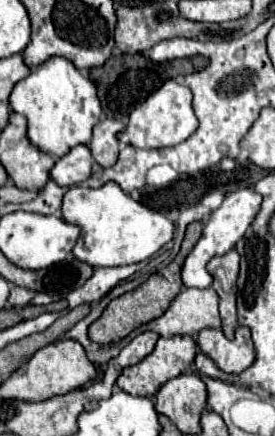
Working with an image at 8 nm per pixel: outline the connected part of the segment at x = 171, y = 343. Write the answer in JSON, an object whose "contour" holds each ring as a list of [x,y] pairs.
{"contour":[[[179,336],[179,338],[159,338],[155,350],[143,358],[143,362],[129,366],[127,370],[123,370],[123,374],[117,380],[117,386],[121,390],[125,390],[131,396],[147,396],[153,398],[157,394],[157,390],[171,378],[181,376],[185,370],[189,370],[189,366],[193,364],[197,356],[197,342],[193,336]]]}

